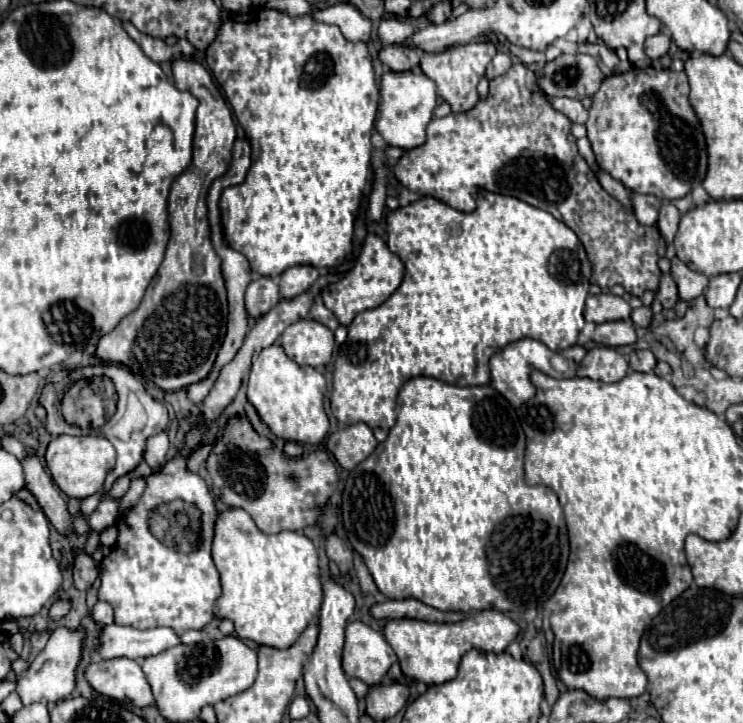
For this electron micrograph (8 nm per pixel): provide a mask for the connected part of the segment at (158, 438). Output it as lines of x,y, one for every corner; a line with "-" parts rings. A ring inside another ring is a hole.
162,431
162,433
158,433
158,435
148,437
148,439
146,439
144,461
146,461
154,471
156,471
156,469
160,469
160,467
166,463
168,447
170,447
170,441
168,441
166,431

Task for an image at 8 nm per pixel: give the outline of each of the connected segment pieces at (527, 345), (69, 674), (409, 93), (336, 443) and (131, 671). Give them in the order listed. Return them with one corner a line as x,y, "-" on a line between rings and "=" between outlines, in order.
520,339
520,341
516,341
516,343
504,347
500,353
496,353
496,355
490,359
492,385
494,385
494,389
496,389
498,393
502,393
504,397
508,397
508,403
510,403
512,407
520,407
522,403
526,403
528,399
534,397
534,391
536,391
536,389
534,389
534,385
532,385
532,381
530,381
530,375
532,375
534,369
538,369
538,371
542,371
542,373
554,377
554,379
570,379
570,377
576,377
576,369
578,369
578,365
580,365
580,361
584,359
584,355
586,355
586,349
580,347
580,345
574,345
574,347
566,349
566,351
564,351
564,359
568,361
568,369
560,373
560,371
556,371
556,369
552,367
552,363
550,363
552,351
550,351
544,343
534,341
534,339
=
58,627
50,635
50,641
44,647
44,651
34,657
34,661
30,663
30,669
18,681
16,691
24,705
32,705
38,701
56,703
56,701
66,699
74,691
74,675
76,675
76,667
82,655
82,637
84,637
82,631
70,631
64,627
=
422,71
384,73
380,87
380,119
376,123
378,133
390,147
414,149
426,141
426,125
436,109
436,85
=
364,423
348,425
346,429
340,429
328,437
328,451
346,471
352,471
358,463
370,457
376,445
378,441
374,439
372,429
=
118,657
110,661
90,663
84,671
84,677
94,691
106,697
120,701
128,699
136,707
148,707
154,703
144,671
132,659

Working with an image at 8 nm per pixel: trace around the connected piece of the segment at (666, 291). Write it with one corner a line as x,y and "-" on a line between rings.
662,275
660,291
658,291
656,299
660,299
664,309
674,309
676,301
678,301
678,287
676,287
676,283
674,283
674,279
670,275

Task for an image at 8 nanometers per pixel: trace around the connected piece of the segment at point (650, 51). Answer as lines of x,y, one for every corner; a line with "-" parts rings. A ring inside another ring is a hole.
658,33
658,35
648,37
648,41
644,43
644,51
650,59
660,59
662,55
668,53
670,43
672,43
672,39
666,33

